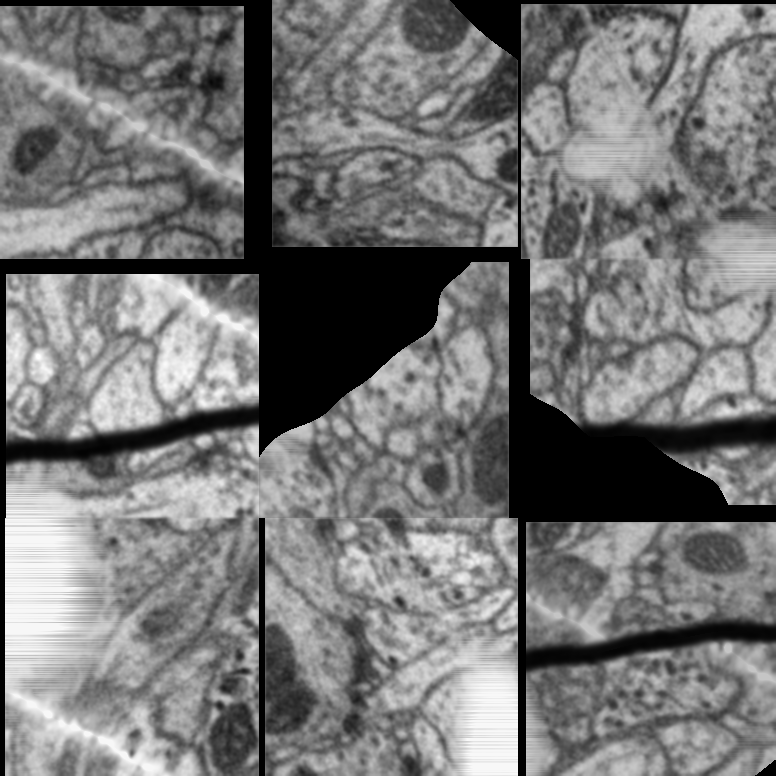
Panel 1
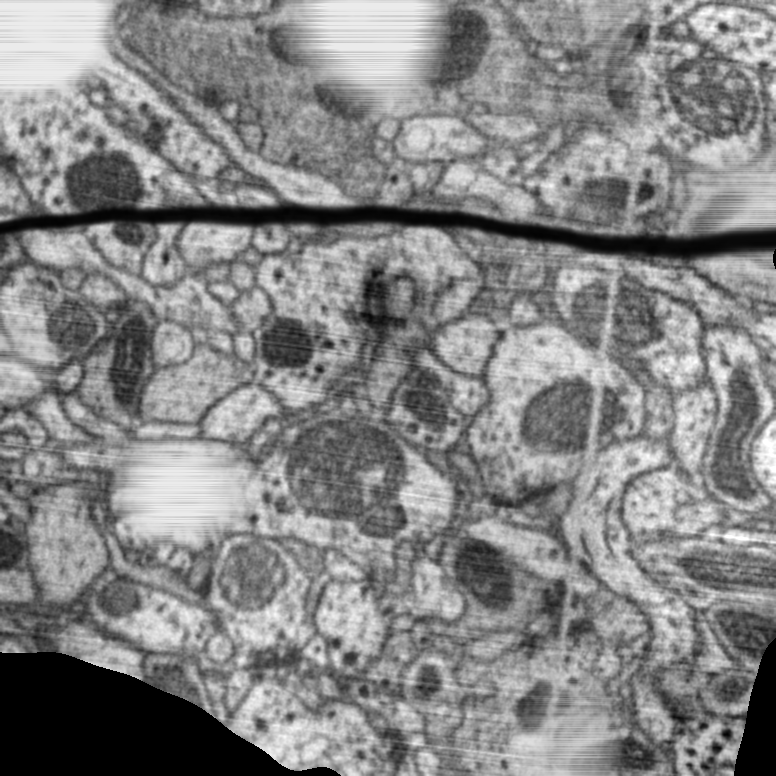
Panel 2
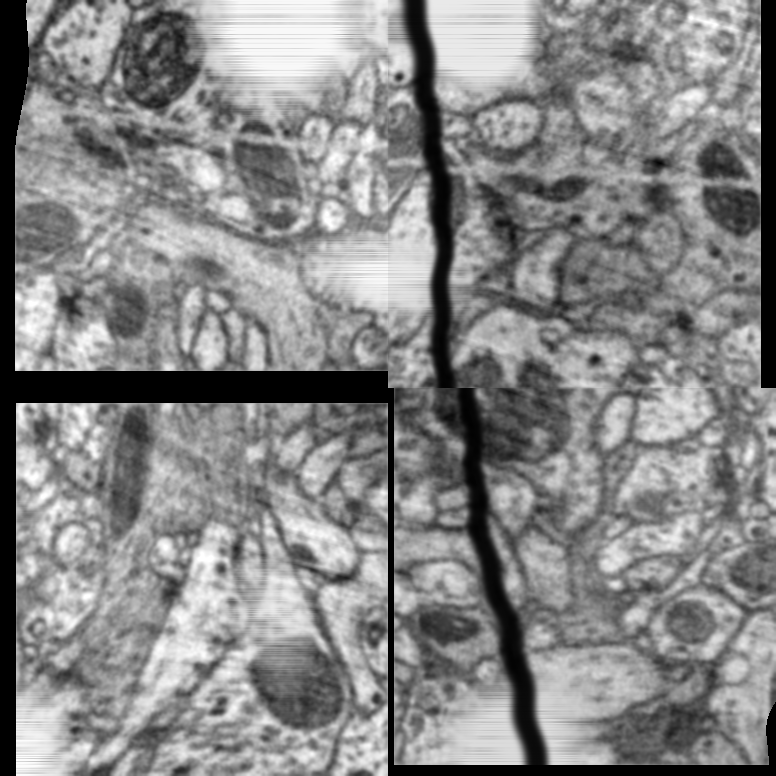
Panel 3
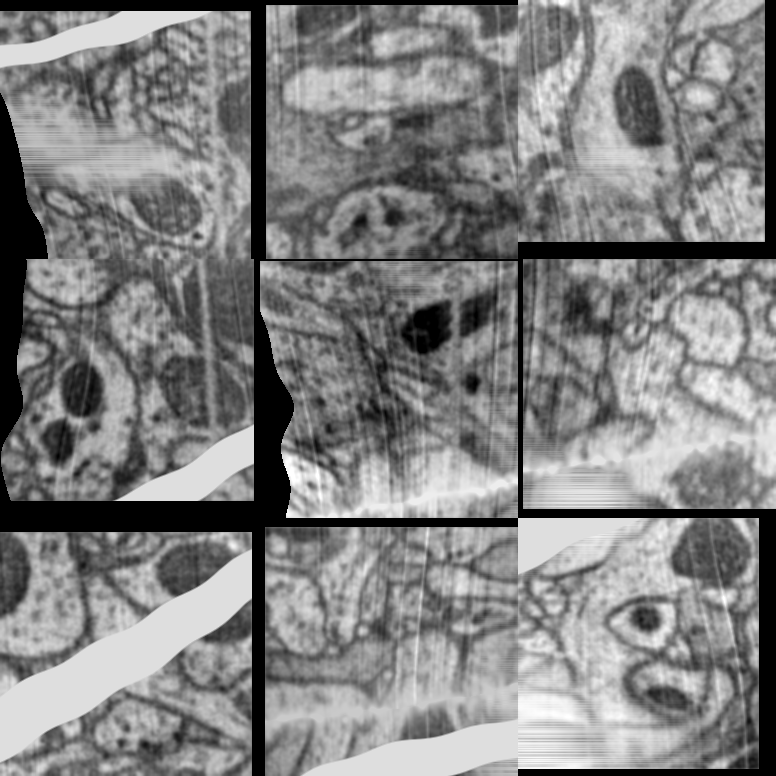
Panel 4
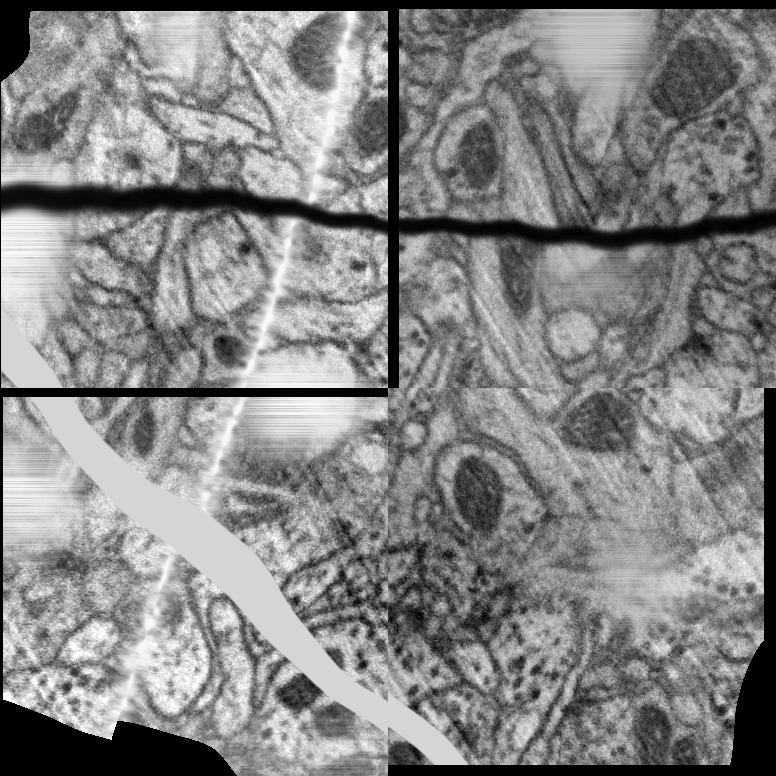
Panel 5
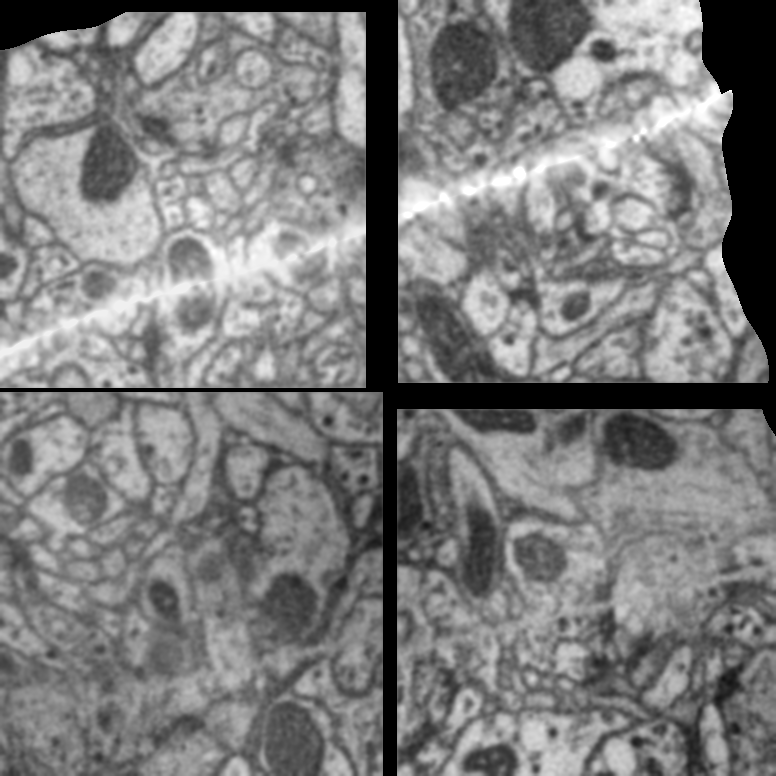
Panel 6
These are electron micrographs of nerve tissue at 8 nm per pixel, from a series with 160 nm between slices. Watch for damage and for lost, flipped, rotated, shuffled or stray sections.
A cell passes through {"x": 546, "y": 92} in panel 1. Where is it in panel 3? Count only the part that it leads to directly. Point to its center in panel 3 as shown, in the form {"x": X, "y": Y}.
{"x": 400, "y": 314}

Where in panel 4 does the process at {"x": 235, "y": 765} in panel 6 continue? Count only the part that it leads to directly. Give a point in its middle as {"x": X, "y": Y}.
{"x": 315, "y": 483}

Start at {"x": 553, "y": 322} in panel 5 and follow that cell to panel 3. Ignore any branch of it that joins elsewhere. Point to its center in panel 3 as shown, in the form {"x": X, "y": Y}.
{"x": 209, "y": 353}

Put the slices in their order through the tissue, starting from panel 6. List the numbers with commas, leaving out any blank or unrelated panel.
6, 5, 4, 3, 2, 1

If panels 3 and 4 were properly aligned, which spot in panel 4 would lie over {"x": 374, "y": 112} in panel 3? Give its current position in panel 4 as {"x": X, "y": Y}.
{"x": 178, "y": 438}

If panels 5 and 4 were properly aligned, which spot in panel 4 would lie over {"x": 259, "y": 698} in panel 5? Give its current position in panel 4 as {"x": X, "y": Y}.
{"x": 73, "y": 365}

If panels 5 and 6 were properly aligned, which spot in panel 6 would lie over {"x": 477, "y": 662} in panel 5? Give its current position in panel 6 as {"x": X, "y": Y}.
{"x": 619, "y": 701}

